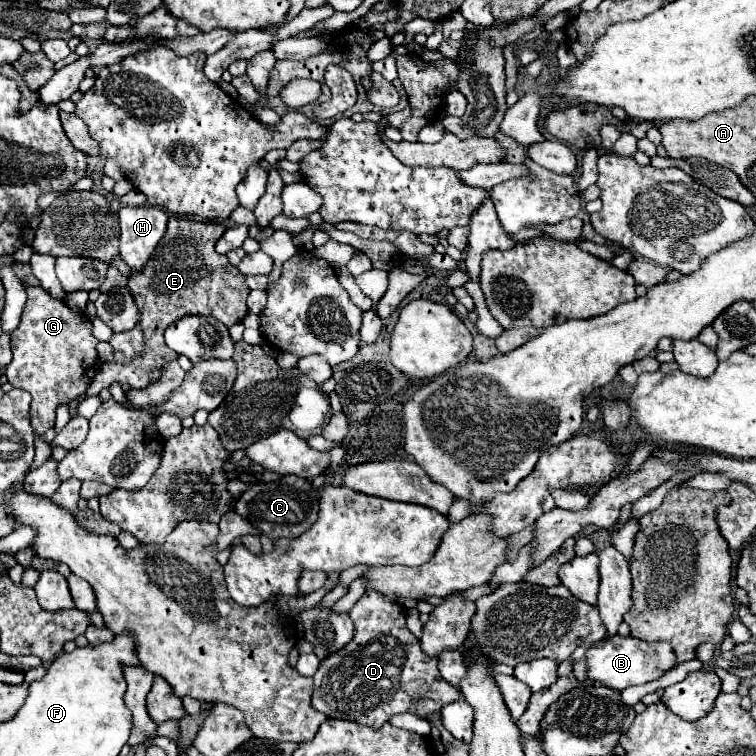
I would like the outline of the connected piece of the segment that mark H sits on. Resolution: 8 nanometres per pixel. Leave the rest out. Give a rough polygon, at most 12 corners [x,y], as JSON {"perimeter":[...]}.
{"perimeter":[[151,205],[119,209],[119,255],[143,271],[169,215]]}

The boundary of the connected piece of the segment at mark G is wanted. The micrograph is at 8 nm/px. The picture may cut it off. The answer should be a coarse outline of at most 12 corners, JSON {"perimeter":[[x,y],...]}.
{"perimeter":[[27,287],[13,387],[31,393],[35,435],[85,393],[97,343],[85,313]]}

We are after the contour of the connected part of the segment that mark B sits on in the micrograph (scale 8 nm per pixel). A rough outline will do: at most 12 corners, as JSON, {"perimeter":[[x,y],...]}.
{"perimeter":[[605,639],[585,655],[587,679],[615,691],[675,667],[667,643]]}

